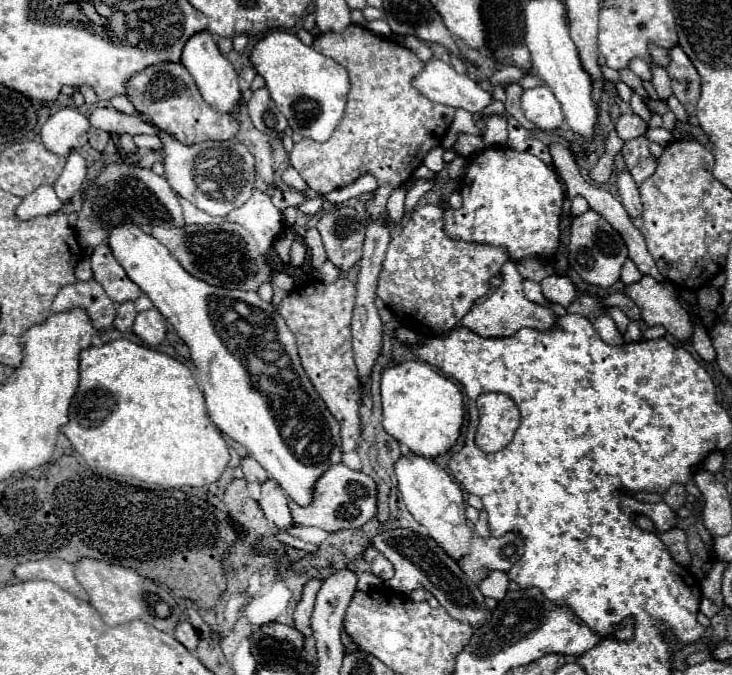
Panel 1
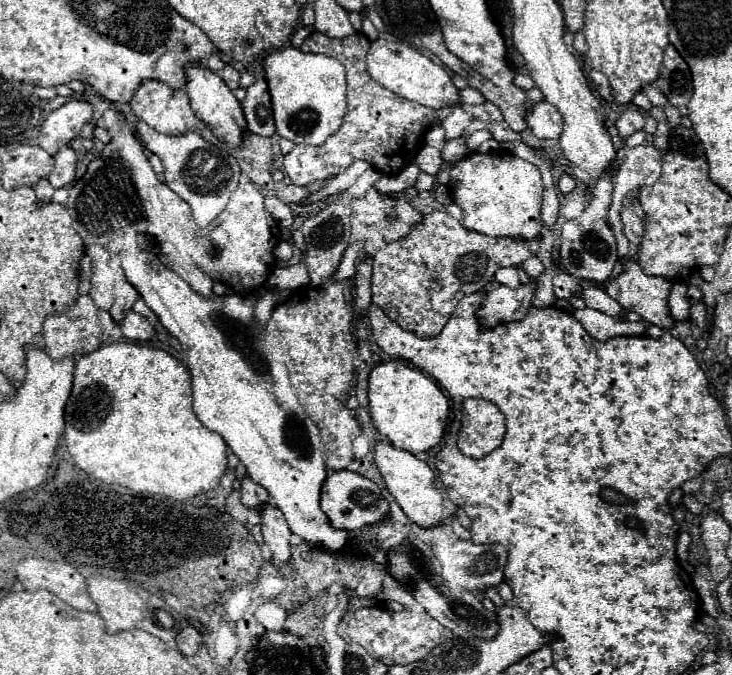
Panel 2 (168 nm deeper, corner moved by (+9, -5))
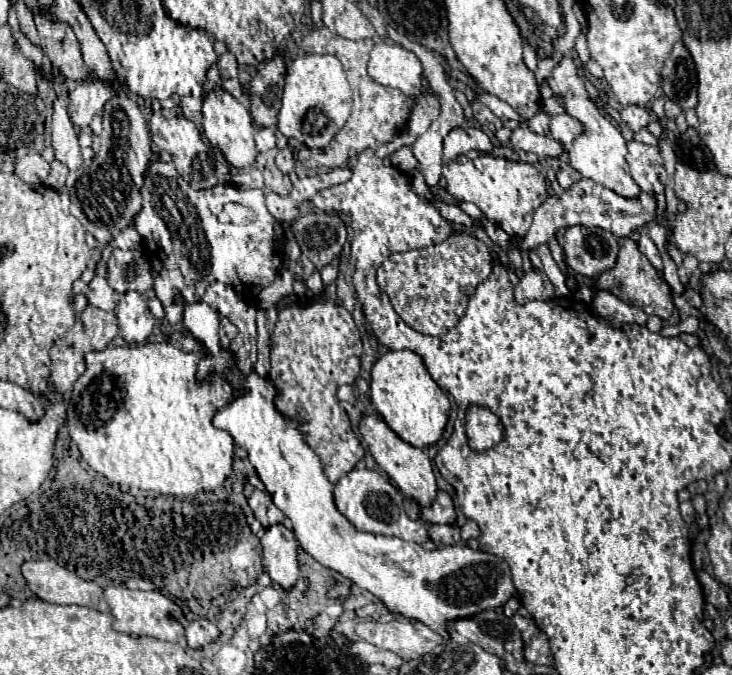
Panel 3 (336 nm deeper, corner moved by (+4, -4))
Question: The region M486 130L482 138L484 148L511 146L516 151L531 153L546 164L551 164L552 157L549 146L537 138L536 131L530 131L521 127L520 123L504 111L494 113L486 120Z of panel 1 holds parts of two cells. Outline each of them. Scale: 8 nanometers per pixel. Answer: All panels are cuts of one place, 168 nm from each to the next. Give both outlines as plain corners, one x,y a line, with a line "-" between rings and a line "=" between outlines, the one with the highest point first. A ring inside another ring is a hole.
506,111
504,113
494,113
493,116
505,116
508,130
507,145
516,151
531,153
541,159
542,162
551,164
552,157
549,152
549,146
537,138
536,131
521,127
520,123
=
490,116
485,125
486,130
482,135
484,148
507,145
508,130
505,116

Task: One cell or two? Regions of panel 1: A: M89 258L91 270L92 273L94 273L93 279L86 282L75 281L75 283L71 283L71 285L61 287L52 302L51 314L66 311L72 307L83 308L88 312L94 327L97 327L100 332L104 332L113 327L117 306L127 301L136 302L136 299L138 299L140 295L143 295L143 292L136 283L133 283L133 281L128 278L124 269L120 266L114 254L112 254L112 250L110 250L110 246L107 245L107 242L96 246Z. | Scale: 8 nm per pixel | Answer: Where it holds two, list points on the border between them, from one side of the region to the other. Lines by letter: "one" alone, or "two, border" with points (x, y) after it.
A: two, border (93, 279), (105, 292), (117, 305)

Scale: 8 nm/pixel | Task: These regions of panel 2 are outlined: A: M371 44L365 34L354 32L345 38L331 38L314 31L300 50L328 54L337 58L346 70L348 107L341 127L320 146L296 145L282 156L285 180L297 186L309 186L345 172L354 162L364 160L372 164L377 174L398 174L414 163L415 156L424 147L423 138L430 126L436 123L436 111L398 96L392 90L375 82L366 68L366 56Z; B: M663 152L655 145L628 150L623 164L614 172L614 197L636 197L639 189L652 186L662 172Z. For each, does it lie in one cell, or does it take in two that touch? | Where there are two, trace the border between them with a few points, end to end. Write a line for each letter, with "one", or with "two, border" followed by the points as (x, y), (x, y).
A: one
B: one

